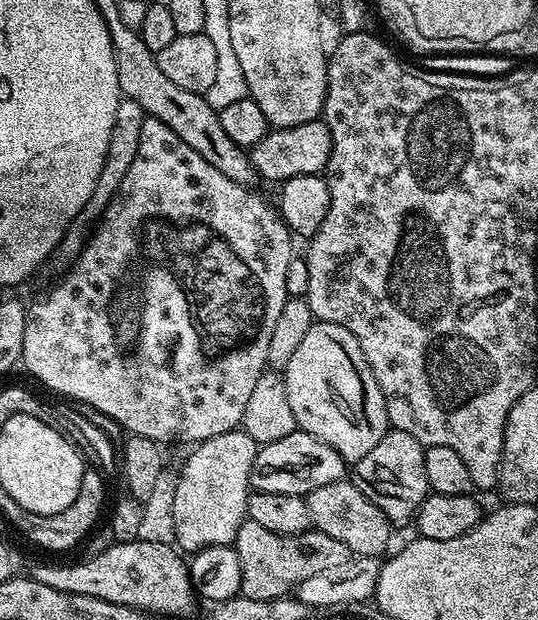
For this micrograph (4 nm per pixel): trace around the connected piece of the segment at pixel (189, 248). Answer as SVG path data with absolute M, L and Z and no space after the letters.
M148 116L145 126L141 126L137 158L133 158L133 166L129 166L129 174L125 174L125 182L121 182L113 206L105 209L99 217L93 228L95 233L92 236L90 233L83 251L70 265L71 273L48 296L30 305L25 322L22 367L27 367L29 375L36 376L59 398L96 408L101 415L116 420L124 428L124 433L133 436L160 442L184 440L187 446L194 446L209 438L217 438L217 434L236 431L242 425L245 406L257 386L257 378L261 378L268 367L267 354L269 341L273 338L273 326L277 326L281 306L285 306L289 298L285 290L285 273L293 255L293 236L285 230L282 216L251 191L255 190L246 184L233 182L233 178L221 174L217 166L205 162L193 146L185 146L185 142L181 142L181 138L177 138L165 122L157 122L157 118Z

